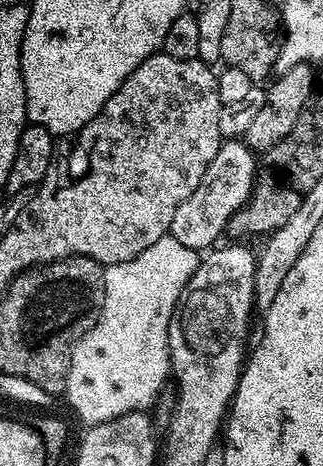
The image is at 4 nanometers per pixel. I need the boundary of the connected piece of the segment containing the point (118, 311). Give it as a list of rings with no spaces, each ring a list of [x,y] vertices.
[[[168,234],[159,241],[155,241],[155,245],[150,245],[148,249],[143,249],[143,253],[139,253],[139,257],[131,257],[131,261],[123,261],[122,263],[110,263],[104,268],[105,292],[103,293],[101,315],[97,319],[95,326],[73,346],[71,369],[67,373],[67,385],[63,392],[64,398],[69,398],[70,409],[85,422],[85,425],[107,423],[112,419],[118,419],[120,415],[142,410],[146,406],[144,403],[149,403],[156,397],[160,387],[164,385],[165,379],[167,383],[171,369],[169,366],[169,322],[173,316],[175,305],[187,285],[187,281],[195,273],[198,262],[198,252],[187,249],[185,245],[179,245],[179,241],[175,241],[173,236]]]

